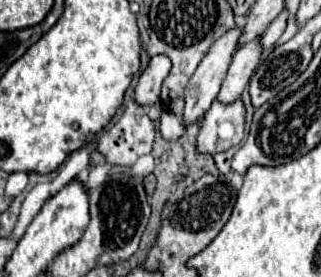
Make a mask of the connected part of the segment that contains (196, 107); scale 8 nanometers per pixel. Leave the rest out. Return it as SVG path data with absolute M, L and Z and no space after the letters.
M238 24L230 28L224 36L220 36L202 62L198 64L194 76L186 86L186 108L184 108L184 122L198 120L212 104L212 100L220 92L220 84L228 72L232 56L238 48L238 40L244 32L244 26Z

